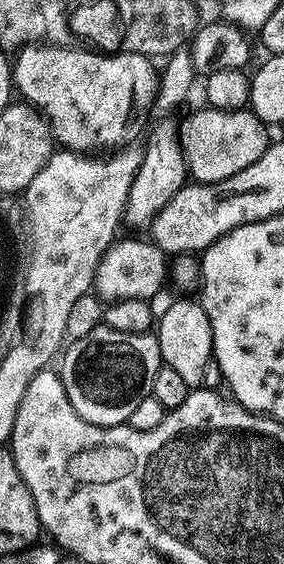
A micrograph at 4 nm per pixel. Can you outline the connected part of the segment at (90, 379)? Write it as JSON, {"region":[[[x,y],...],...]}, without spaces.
{"region":[[[106,325],[98,326],[62,352],[61,378],[82,419],[98,427],[122,427],[129,413],[151,398],[157,369],[164,366],[159,337],[155,333],[121,333]]]}

